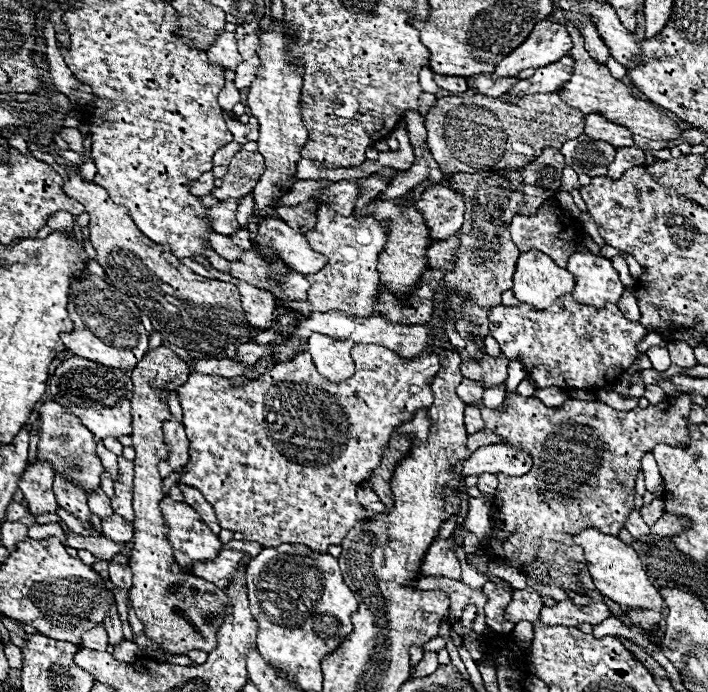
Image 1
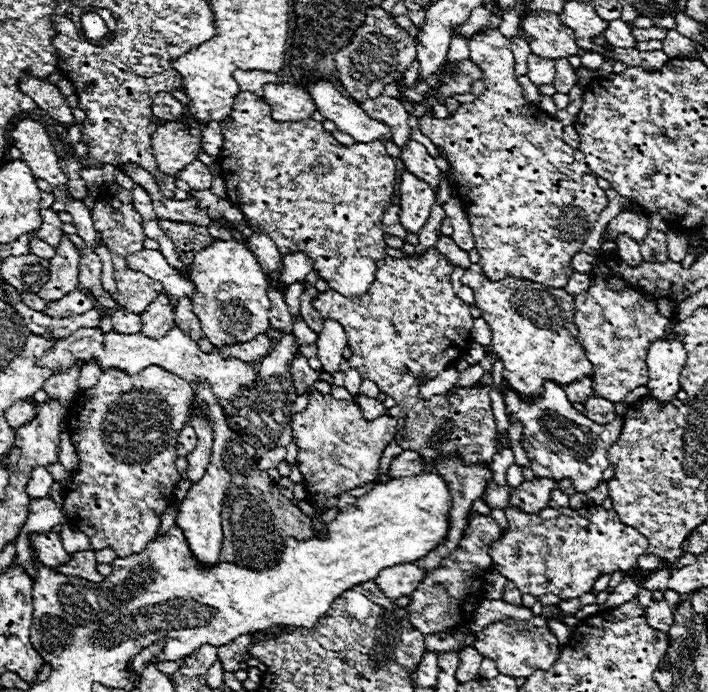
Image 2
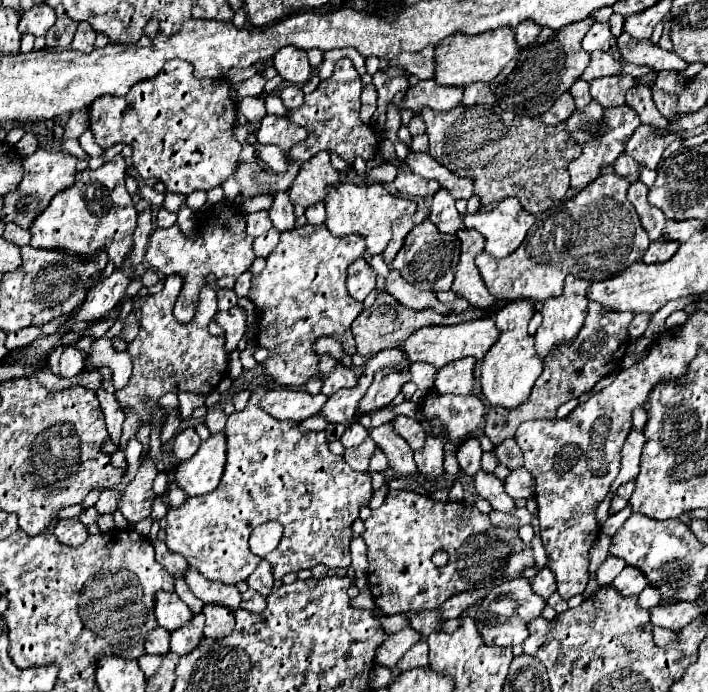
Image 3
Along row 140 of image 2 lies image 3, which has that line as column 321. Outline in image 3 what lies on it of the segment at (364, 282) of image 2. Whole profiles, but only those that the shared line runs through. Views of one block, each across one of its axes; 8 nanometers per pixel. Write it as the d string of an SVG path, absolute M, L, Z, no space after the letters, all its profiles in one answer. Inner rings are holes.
M306 224L282 232L280 244L266 258L266 268L252 278L248 298L254 302L258 314L256 342L268 350L262 370L278 386L296 388L304 386L310 378L324 380L316 368L320 356L314 352L314 342L320 336L338 340L348 356L357 353L350 324L364 306L348 294L346 272L352 260L360 258L364 250L362 236L334 236L326 224Z

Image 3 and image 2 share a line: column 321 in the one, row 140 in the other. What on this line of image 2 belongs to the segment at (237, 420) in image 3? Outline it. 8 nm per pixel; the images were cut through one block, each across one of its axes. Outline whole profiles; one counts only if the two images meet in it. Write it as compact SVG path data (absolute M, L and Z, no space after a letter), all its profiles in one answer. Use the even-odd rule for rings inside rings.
M498 29L484 30L480 34L476 34L472 38L472 44L470 44L470 58L476 60L476 64L480 64L480 68L484 70L484 82L486 82L486 92L480 94L474 102L470 104L460 104L460 108L454 112L454 116L450 118L434 118L432 116L432 106L426 108L426 114L422 118L418 118L418 126L422 130L422 134L426 134L438 148L440 148L440 156L448 160L448 164L452 166L454 170L454 186L456 186L456 192L462 200L462 206L464 206L464 212L472 224L472 234L474 234L474 240L476 240L476 250L480 252L480 266L484 268L484 274L492 280L500 280L500 278L524 278L524 280L532 280L532 282L540 282L540 284L548 284L550 288L564 288L568 278L572 276L574 268L570 264L572 256L576 252L582 250L582 244L586 242L590 230L594 228L600 212L608 206L608 198L604 194L604 190L598 186L596 182L596 176L594 174L586 174L582 170L582 164L578 164L574 160L574 150L562 140L562 124L548 116L546 112L540 110L540 106L536 104L528 104L524 94L522 94L522 88L514 76L514 54L510 50L510 40L504 38Z

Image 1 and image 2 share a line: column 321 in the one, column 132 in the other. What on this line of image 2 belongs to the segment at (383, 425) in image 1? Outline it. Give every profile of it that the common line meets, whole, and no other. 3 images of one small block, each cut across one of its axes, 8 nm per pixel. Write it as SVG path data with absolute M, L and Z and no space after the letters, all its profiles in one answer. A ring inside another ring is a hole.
M162 366L144 368L134 376L128 376L124 370L108 368L98 378L98 384L84 390L74 402L74 408L70 408L68 426L70 434L74 430L72 440L80 464L66 486L64 512L68 520L90 538L92 550L112 548L118 556L130 556L144 550L158 536L168 498L182 480L174 464L178 458L176 438L190 420L190 398L192 386Z

